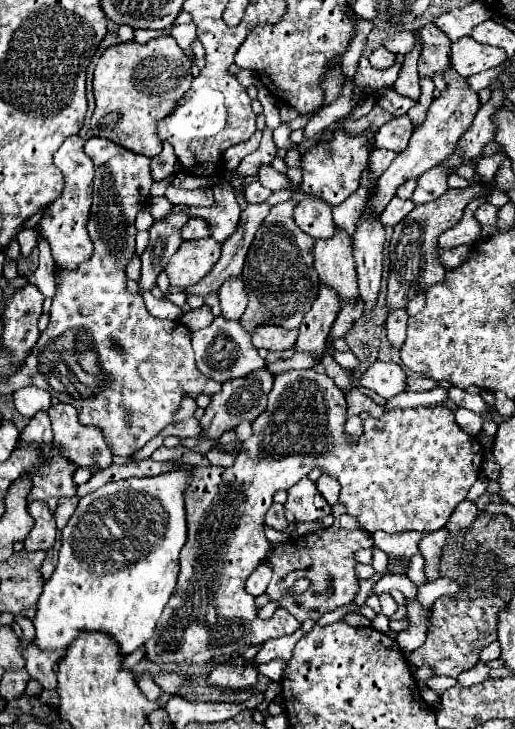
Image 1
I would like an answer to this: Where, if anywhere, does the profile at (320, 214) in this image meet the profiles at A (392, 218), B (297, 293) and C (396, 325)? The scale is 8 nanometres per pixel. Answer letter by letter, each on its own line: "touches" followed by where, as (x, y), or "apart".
A: apart
B: touches (297, 223)
C: apart

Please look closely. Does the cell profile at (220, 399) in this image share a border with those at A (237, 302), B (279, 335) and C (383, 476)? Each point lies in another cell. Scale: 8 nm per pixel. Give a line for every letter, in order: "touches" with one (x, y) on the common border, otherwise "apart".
A: apart
B: apart
C: touches (266, 399)

